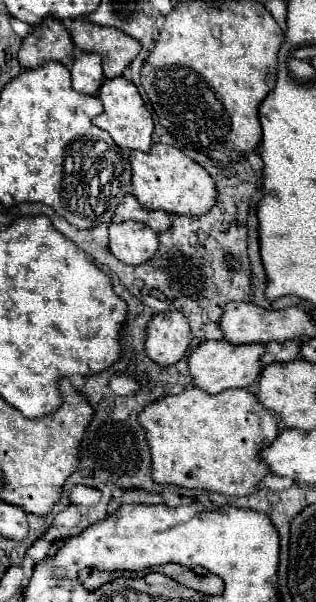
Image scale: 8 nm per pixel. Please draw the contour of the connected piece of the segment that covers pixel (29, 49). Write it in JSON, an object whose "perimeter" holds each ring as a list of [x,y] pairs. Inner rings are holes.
{"perimeter":[[[47,18],[35,26],[35,30],[23,40],[19,48],[19,62],[25,70],[37,68],[49,60],[61,62],[69,68],[75,56],[77,50],[67,28],[55,18]]]}

